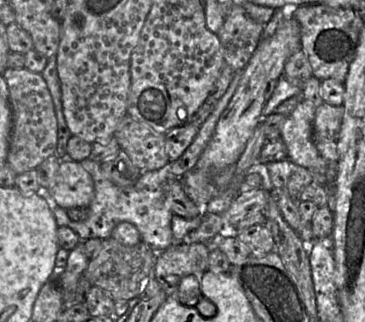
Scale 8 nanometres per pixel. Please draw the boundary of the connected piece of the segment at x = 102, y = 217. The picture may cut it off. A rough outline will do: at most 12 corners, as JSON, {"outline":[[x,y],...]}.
{"outline":[[92,157],[89,216],[71,220],[43,190],[57,226],[81,241],[111,237],[123,221],[156,252],[173,245],[168,165],[121,188]]}

